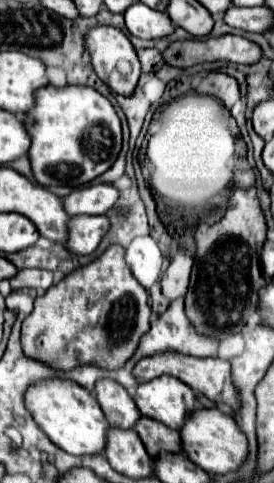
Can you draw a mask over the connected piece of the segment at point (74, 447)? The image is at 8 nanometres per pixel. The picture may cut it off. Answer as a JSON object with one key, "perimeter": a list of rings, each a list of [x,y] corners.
{"perimeter":[[[45,378],[29,386],[23,400],[33,420],[39,424],[39,428],[43,428],[47,438],[55,442],[59,448],[75,456],[103,452],[105,434],[109,430],[107,418],[99,408],[99,404],[95,402],[95,396],[77,382],[63,378]]]}

